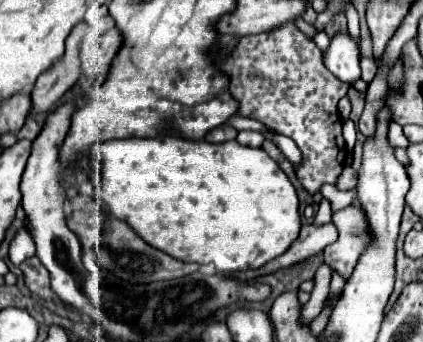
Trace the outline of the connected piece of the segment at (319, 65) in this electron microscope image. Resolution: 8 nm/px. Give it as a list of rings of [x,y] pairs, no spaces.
[[[288,23],[272,33],[242,37],[230,59],[218,65],[230,75],[230,93],[238,101],[238,115],[256,119],[290,137],[304,155],[302,169],[310,185],[334,185],[346,161],[338,101],[350,85],[336,79],[324,67],[316,43],[294,23]]]

